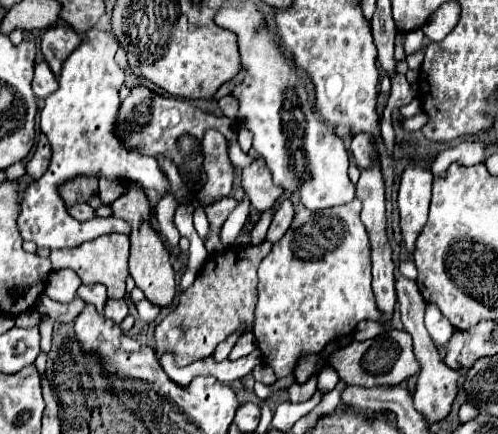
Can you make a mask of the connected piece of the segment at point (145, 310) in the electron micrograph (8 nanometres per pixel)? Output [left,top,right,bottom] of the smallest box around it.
[138,300,161,322]

